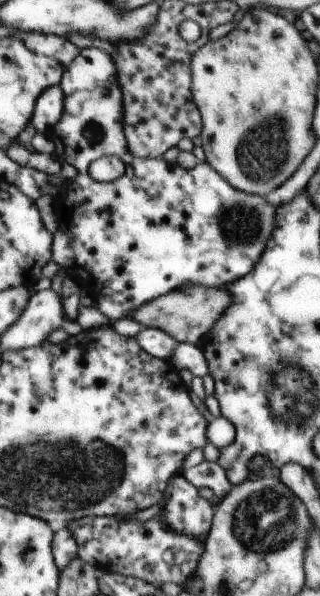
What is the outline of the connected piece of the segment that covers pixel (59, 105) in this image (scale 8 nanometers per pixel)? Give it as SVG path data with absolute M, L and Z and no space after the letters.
M61 85L51 86L38 101L33 125L40 131L44 132L58 126L64 113L64 103L68 92Z

